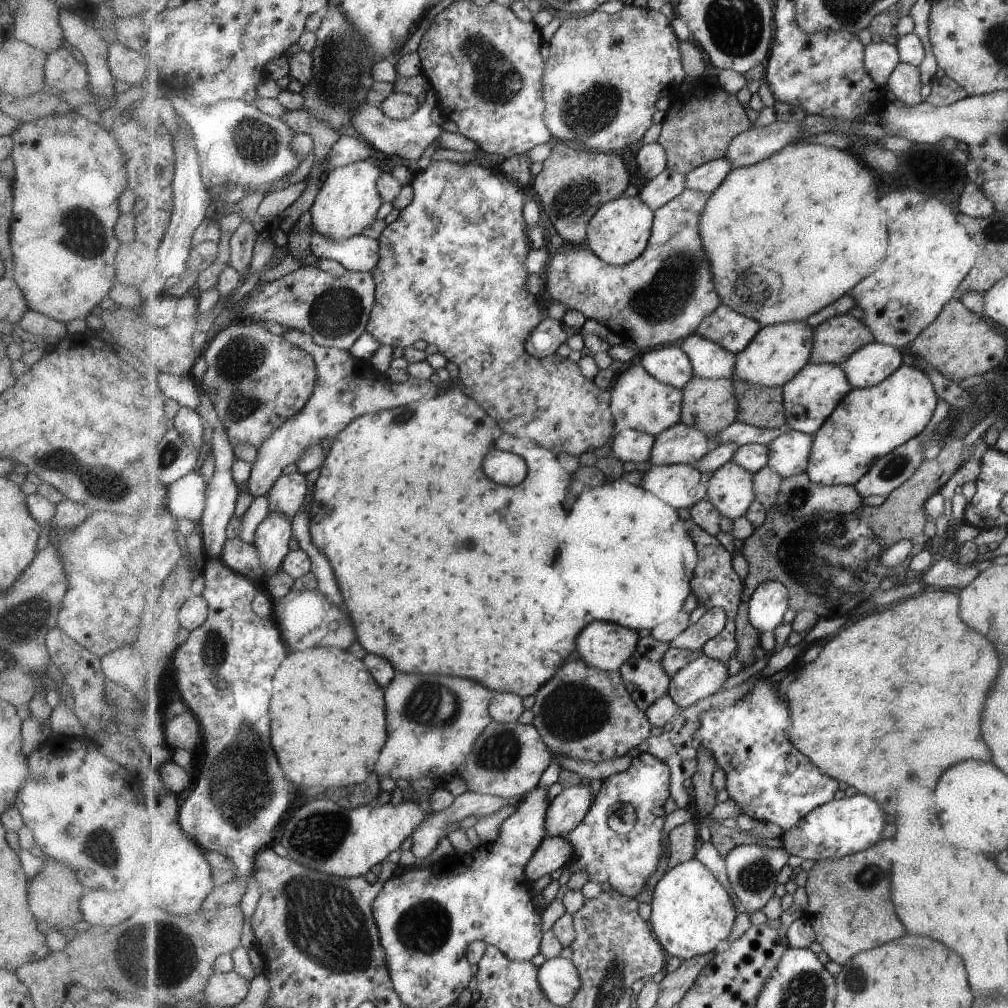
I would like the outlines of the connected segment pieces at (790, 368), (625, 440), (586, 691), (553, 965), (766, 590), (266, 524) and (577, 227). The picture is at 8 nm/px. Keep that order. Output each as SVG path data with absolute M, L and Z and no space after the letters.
M805 321L763 327L753 343L738 355L735 378L765 388L784 387L810 363L814 352L814 330Z
M635 429L621 430L611 442L611 449L616 458L623 462L632 462L637 465L651 461L651 452L654 452L656 437Z
M583 660L567 662L555 672L555 676L547 682L536 695L536 703L532 707L534 718L532 724L541 732L551 752L569 759L600 763L627 755L631 748L639 747L651 736L651 722L647 714L631 697L622 673L603 671L585 664Z
M561 957L545 961L540 968L539 981L547 998L563 1007L578 996L583 983L577 966L571 959Z
M780 581L763 582L750 601L749 619L761 634L773 632L790 607L790 591Z
M270 512L259 524L255 546L259 550L259 560L263 564L263 576L270 579L277 570L283 569L283 562L291 549L289 542L294 538L291 520L285 514Z
M561 141L542 166L542 171L534 176L533 193L540 197L543 209L564 242L575 245L587 242L590 221L605 204L620 198L629 186L630 172L615 152L590 150Z

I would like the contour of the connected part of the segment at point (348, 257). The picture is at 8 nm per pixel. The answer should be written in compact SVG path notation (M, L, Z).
M313 230L311 249L317 258L339 262L353 272L373 272L381 260L380 242L364 235L348 240L331 240Z

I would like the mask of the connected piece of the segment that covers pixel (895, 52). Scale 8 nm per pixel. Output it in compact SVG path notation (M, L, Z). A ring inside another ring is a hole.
M873 42L866 46L867 72L881 86L887 86L891 74L901 62L901 54L897 45L889 44L889 42Z

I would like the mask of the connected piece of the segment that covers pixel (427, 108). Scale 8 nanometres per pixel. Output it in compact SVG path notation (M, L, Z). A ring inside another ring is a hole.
M432 89L427 93L427 98L424 103L409 119L391 119L381 111L379 106L365 104L365 106L355 114L355 118L353 118L353 127L366 141L374 146L375 150L381 151L385 155L394 155L402 160L407 160L407 167L409 166L408 170L410 171L411 165L421 158L421 154L427 150L428 146L432 146L436 143L437 138L441 136L441 132L443 132L441 127L435 124L433 118L431 118L431 112L437 108L437 104L439 104L439 94L435 92L435 89Z

